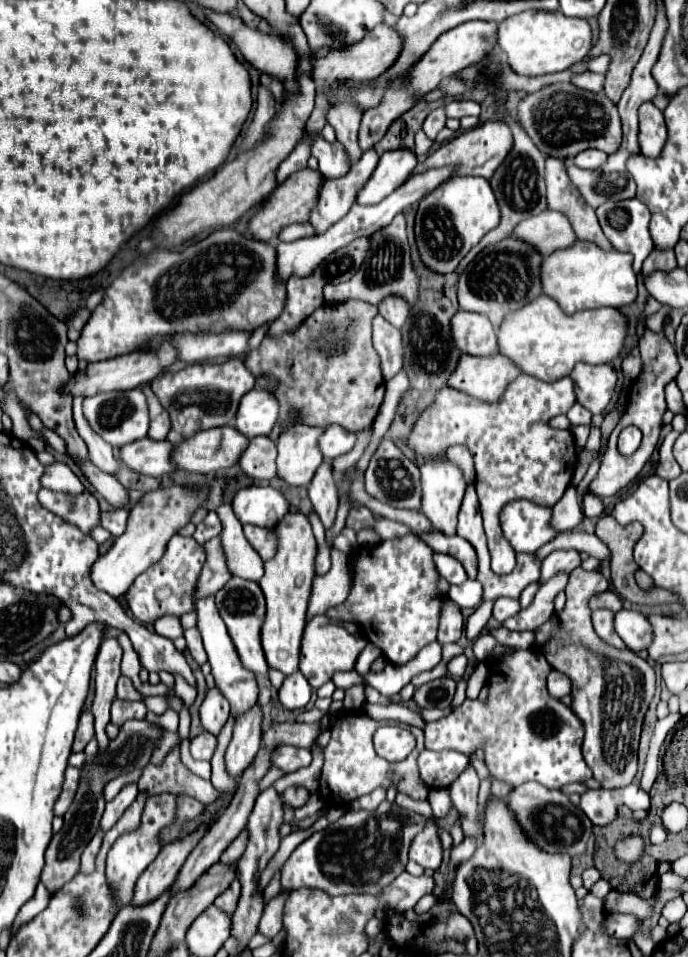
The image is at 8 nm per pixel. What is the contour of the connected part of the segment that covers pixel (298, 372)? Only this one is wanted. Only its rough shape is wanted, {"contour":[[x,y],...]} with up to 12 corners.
{"contour":[[353,298],[265,336],[243,364],[277,382],[279,422],[375,420],[377,306]]}

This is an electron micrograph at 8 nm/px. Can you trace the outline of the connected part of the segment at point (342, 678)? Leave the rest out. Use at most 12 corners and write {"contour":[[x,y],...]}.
{"contour":[[355,670],[337,672],[333,682],[337,688],[351,688],[355,684],[367,686],[363,676]]}

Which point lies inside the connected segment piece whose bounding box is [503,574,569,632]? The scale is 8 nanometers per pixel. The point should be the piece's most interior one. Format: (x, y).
(540, 610)

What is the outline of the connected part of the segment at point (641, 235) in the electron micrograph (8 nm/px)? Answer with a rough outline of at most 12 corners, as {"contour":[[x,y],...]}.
{"contour":[[637,198],[607,202],[597,218],[639,274],[653,250],[649,208]]}

